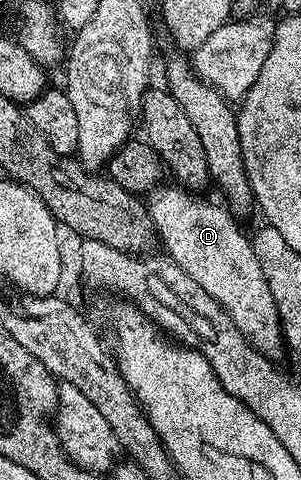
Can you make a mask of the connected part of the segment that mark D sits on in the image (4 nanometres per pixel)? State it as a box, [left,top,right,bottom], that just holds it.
[146,188,285,359]

